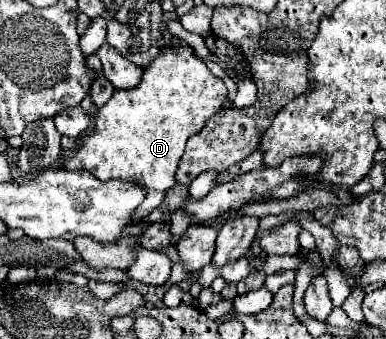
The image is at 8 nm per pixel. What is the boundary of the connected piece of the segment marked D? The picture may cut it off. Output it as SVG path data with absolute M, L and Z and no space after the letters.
M184 41L178 51L168 47L146 67L138 87L114 91L108 103L96 111L92 133L78 141L76 153L72 151L70 157L62 159L62 167L70 171L86 169L102 181L124 179L142 185L146 199L132 213L132 221L140 221L164 201L166 191L174 185L174 173L188 137L196 135L206 119L222 109L226 95L224 83L208 71L192 47Z

